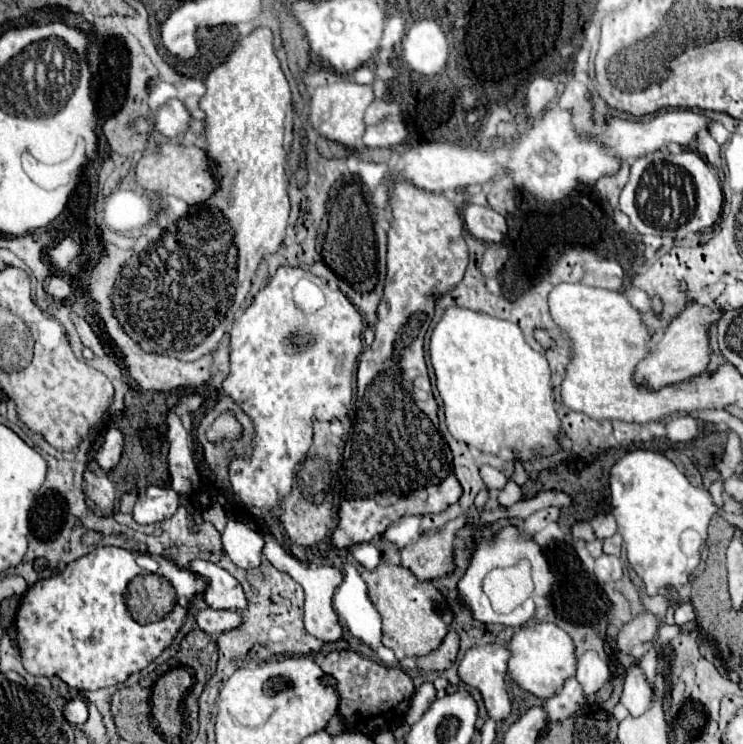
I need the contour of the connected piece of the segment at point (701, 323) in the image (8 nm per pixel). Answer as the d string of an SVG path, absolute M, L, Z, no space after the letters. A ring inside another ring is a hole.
M689 305L671 321L663 337L651 347L649 355L639 361L633 373L633 383L637 387L647 387L649 391L659 391L665 385L675 385L683 379L693 377L695 373L703 373L709 363L709 327L715 325L719 317L721 311L713 311L713 307Z

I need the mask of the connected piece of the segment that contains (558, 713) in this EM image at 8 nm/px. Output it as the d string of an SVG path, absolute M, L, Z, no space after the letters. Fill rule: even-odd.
M569 677L569 681L565 681L557 695L543 701L543 709L551 721L563 721L577 713L585 703L587 699L581 691L581 685L577 683L575 677Z

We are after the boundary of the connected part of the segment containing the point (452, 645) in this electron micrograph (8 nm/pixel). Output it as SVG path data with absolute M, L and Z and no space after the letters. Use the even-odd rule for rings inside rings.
M451 629L445 635L445 641L433 653L417 657L415 663L423 671L445 671L455 663L457 651L459 651L459 635Z

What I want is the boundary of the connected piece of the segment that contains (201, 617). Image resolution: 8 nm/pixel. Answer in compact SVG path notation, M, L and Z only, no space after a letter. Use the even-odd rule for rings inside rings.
M203 609L203 611L197 611L195 615L195 621L197 625L205 631L205 633L213 633L213 635L219 635L223 631L229 631L229 629L235 629L239 623L241 623L241 615L237 611L227 611L227 609Z

